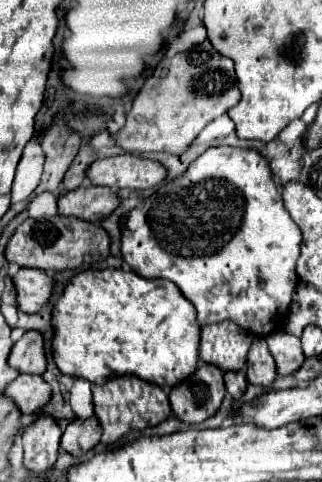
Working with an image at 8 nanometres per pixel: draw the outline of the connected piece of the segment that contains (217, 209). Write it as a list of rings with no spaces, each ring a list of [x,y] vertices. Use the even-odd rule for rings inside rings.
[[[232,146],[208,148],[202,156],[198,156],[188,166],[188,170],[180,178],[164,182],[156,190],[156,194],[144,202],[144,208],[140,208],[140,210],[134,208],[122,220],[122,256],[124,256],[124,262],[130,266],[132,272],[136,272],[138,276],[142,276],[146,280],[172,280],[180,288],[182,296],[194,304],[194,308],[198,312],[200,326],[232,320],[234,324],[238,324],[240,328],[244,328],[246,332],[250,332],[254,336],[272,334],[286,320],[288,304],[292,302],[292,294],[294,294],[294,288],[296,288],[296,282],[298,282],[294,266],[296,266],[296,260],[300,256],[300,244],[302,244],[302,232],[296,226],[296,222],[290,218],[290,214],[286,212],[286,208],[282,204],[282,196],[278,194],[278,186],[272,180],[272,174],[270,174],[270,168],[268,168],[266,160],[254,150],[242,150],[242,148],[232,148]]]

